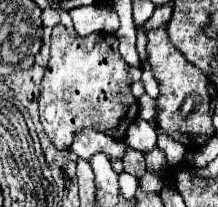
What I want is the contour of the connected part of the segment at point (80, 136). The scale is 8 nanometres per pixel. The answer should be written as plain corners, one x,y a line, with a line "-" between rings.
85,128
85,130
79,130
75,134
75,140
71,144
71,152
83,160
89,160
89,156
93,152
103,152
107,154
109,158
121,158
123,156
123,142
117,142
113,140
111,136
99,132
99,130
93,130
93,128

